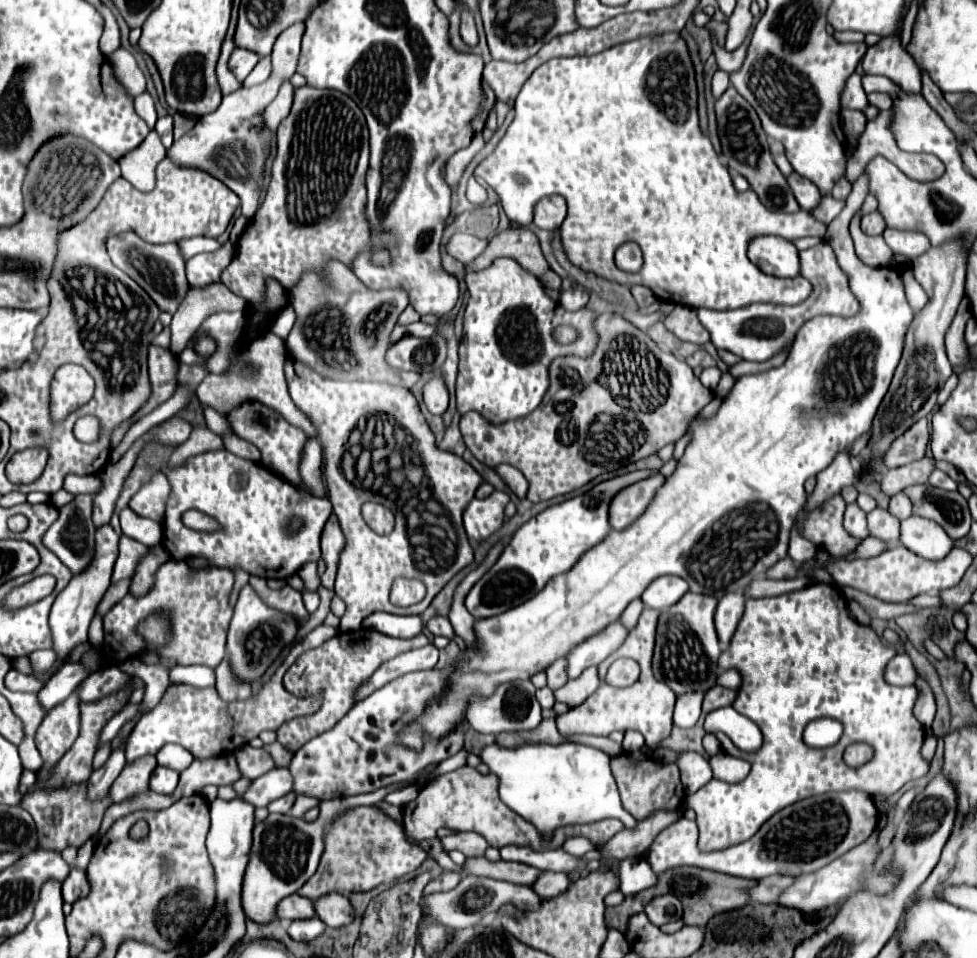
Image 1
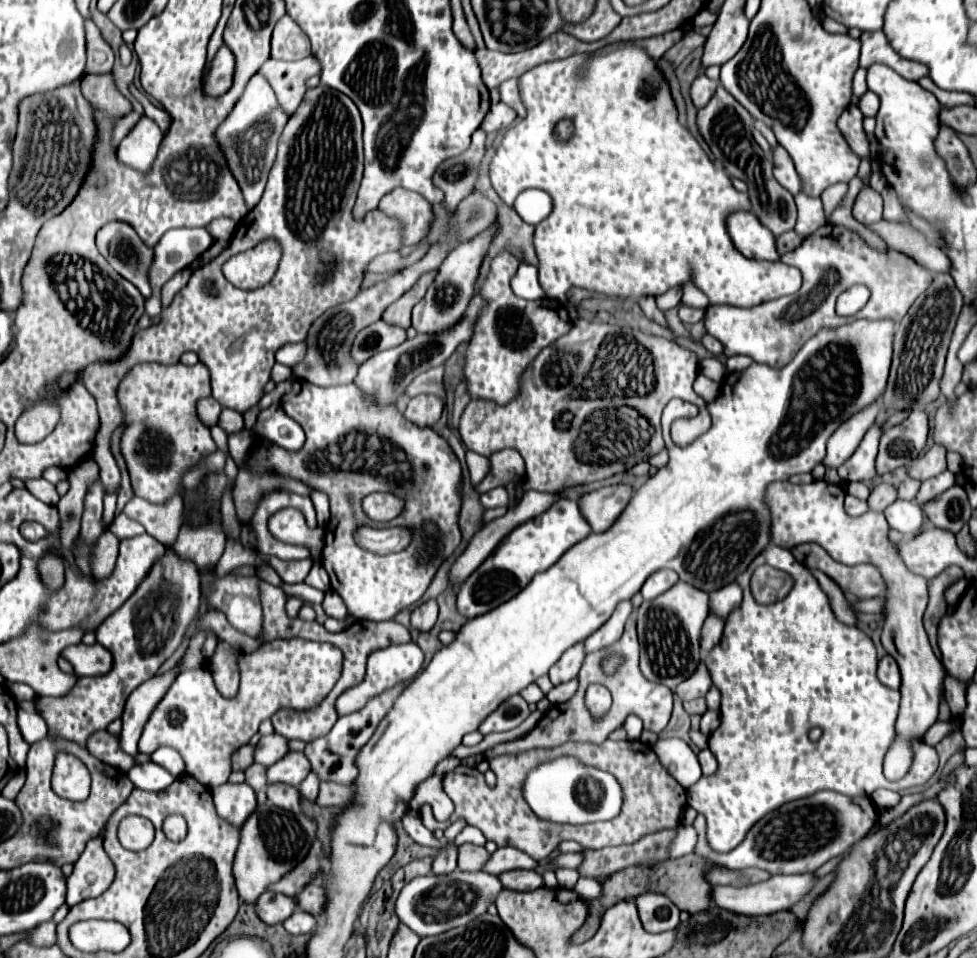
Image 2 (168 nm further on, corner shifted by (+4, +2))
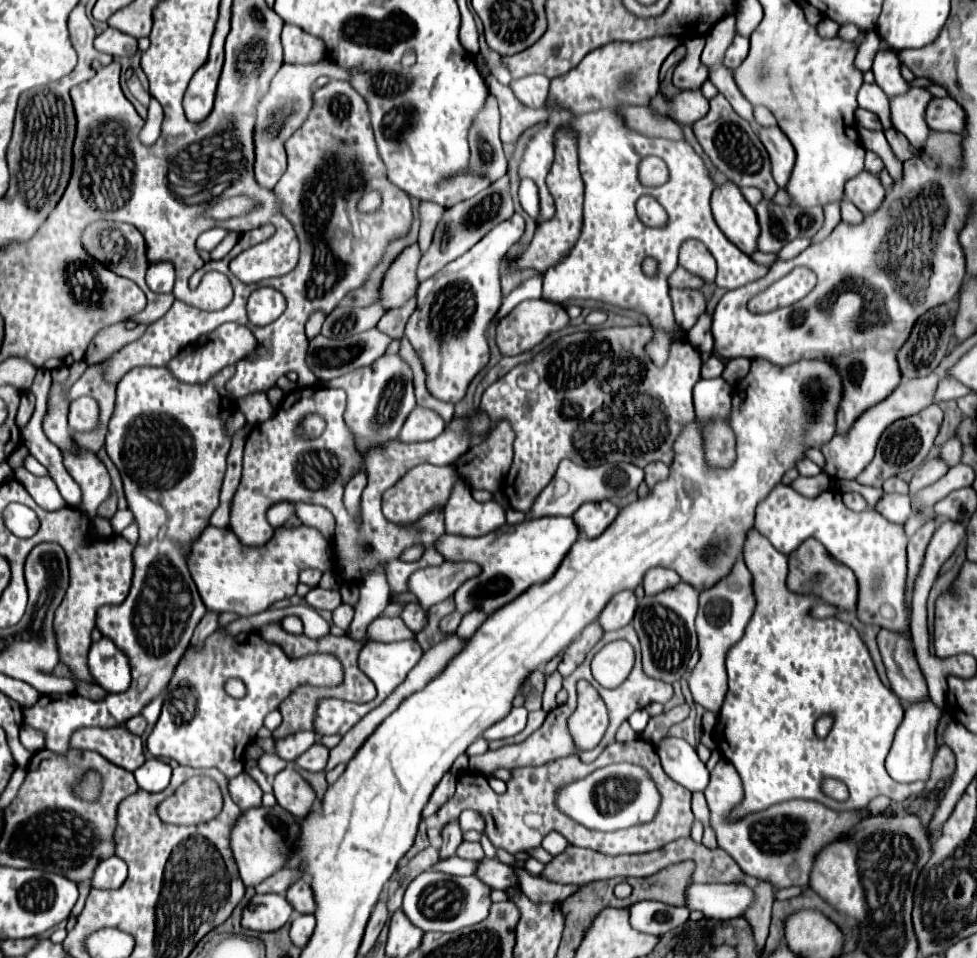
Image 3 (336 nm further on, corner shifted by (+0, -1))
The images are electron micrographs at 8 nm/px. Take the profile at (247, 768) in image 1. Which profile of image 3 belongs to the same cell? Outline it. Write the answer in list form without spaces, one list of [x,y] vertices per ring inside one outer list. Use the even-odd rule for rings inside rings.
[[[298,731],[286,739],[276,741],[276,753],[278,753],[278,757],[282,757],[286,761],[294,761],[304,751],[308,751],[310,745],[314,745],[314,743],[316,743],[314,731]]]

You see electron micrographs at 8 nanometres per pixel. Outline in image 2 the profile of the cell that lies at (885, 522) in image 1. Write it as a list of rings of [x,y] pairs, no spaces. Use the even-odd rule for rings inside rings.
[[[878,484],[868,498],[868,508],[872,512],[884,512],[896,500],[896,490],[890,484]]]

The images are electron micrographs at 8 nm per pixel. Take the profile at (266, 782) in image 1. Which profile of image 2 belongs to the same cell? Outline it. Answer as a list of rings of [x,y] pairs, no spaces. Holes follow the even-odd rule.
[[[288,752],[282,760],[278,760],[276,764],[272,764],[266,772],[268,776],[268,784],[290,784],[290,786],[300,786],[300,782],[308,776],[310,772],[310,762],[306,760],[306,756],[302,756],[302,752]]]

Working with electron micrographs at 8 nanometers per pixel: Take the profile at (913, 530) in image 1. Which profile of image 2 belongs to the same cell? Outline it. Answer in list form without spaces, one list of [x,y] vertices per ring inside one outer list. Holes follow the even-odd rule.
[[[896,500],[890,508],[884,512],[890,528],[914,536],[922,530],[924,524],[924,514],[916,502],[906,502],[906,500]]]

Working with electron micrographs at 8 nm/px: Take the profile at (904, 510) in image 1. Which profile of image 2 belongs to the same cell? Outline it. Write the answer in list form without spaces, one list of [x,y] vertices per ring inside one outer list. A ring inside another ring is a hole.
[[[904,480],[900,486],[898,486],[898,498],[902,500],[914,500],[916,494],[918,494],[918,480]]]

